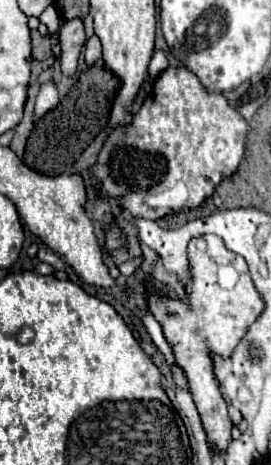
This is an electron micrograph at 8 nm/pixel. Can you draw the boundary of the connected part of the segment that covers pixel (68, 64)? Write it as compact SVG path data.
M72 18L62 26L60 32L60 46L62 46L62 72L66 76L76 72L76 64L78 64L78 54L82 44L86 42L84 36L84 22L80 18Z

